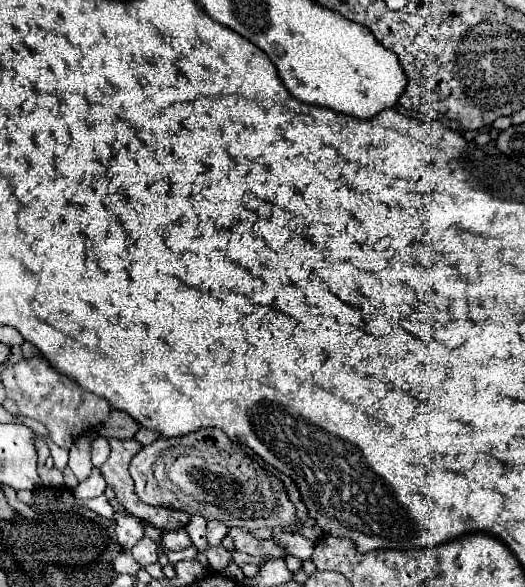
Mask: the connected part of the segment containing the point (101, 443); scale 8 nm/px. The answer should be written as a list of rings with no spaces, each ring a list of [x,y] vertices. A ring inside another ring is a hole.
[[[103,436],[95,438],[93,444],[91,444],[91,462],[93,462],[93,466],[101,466],[107,460],[107,456],[109,456],[107,440]]]

